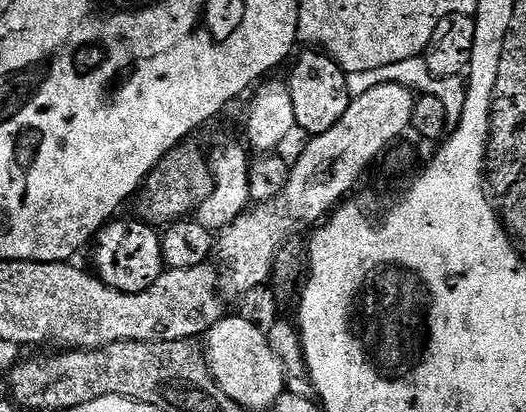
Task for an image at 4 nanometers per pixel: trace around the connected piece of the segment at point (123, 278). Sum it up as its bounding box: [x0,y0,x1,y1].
[92,217,166,293]

